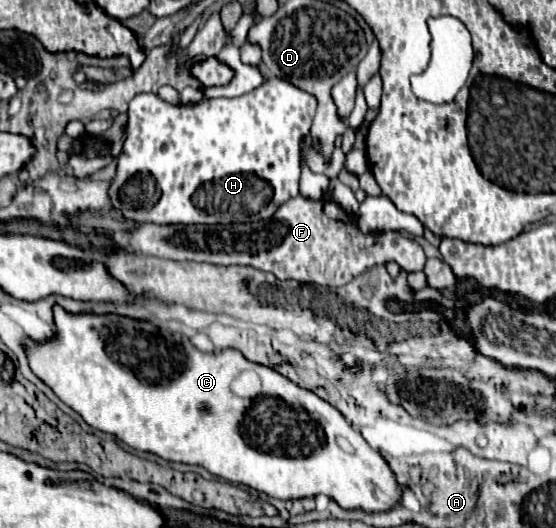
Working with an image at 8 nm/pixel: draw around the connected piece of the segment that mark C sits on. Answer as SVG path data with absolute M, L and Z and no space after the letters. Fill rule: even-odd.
M56 306L54 310L54 320L56 320L56 330L60 334L60 338L56 338L56 346L40 346L40 350L28 350L28 358L30 358L30 366L34 370L34 374L46 382L54 392L56 396L66 402L70 408L74 408L86 424L90 424L92 428L100 430L100 432L106 432L106 434L112 434L116 436L118 440L122 440L124 444L132 446L134 450L144 450L144 452L152 452L152 454L158 454L160 458L168 460L168 462L182 462L182 464L200 464L204 466L210 474L214 476L220 476L232 484L244 484L244 486L250 486L258 492L264 492L272 498L280 498L280 500L296 500L296 498L310 498L310 496L318 496L318 494L324 494L328 498L332 498L334 502L338 502L344 510L364 510L364 512L386 512L386 510L392 510L400 498L402 498L402 488L392 472L392 468L388 466L388 462L382 458L382 454L378 450L374 450L364 438L360 432L356 432L346 420L344 416L334 408L330 406L328 402L324 402L322 398L318 398L316 394L312 394L310 390L300 390L300 386L296 386L294 382L288 382L288 378L284 378L282 374L278 374L276 370L268 370L268 366L260 366L260 364L254 364L254 362L248 362L238 350L222 350L222 352L216 352L216 354L204 354L200 350L196 350L192 346L192 350L182 350L182 348L176 348L172 350L162 350L158 348L158 336L156 336L156 328L150 326L150 324L144 324L144 322L136 322L136 320L130 320L130 318L122 318L122 316L94 316L94 314L80 314L80 316L72 316L68 312L64 312L60 306ZM244 370L254 370L260 378L262 384L270 384L270 392L262 392L262 404L254 410L256 410L256 436L254 440L250 438L250 434L246 434L242 430L242 420L246 416L246 410L250 408L250 400L248 398L236 398L230 390L230 384L238 378L238 374L242 374Z

